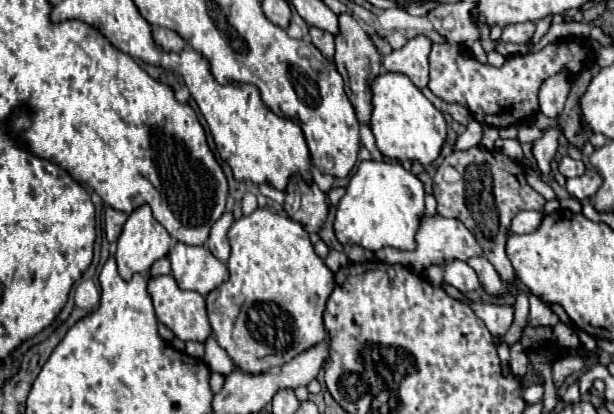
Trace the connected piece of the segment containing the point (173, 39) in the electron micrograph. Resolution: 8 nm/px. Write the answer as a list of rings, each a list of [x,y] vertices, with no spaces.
[[[156,27],[154,29],[154,39],[156,43],[164,49],[164,51],[182,51],[186,47],[186,41],[172,29],[164,29],[164,27]]]

